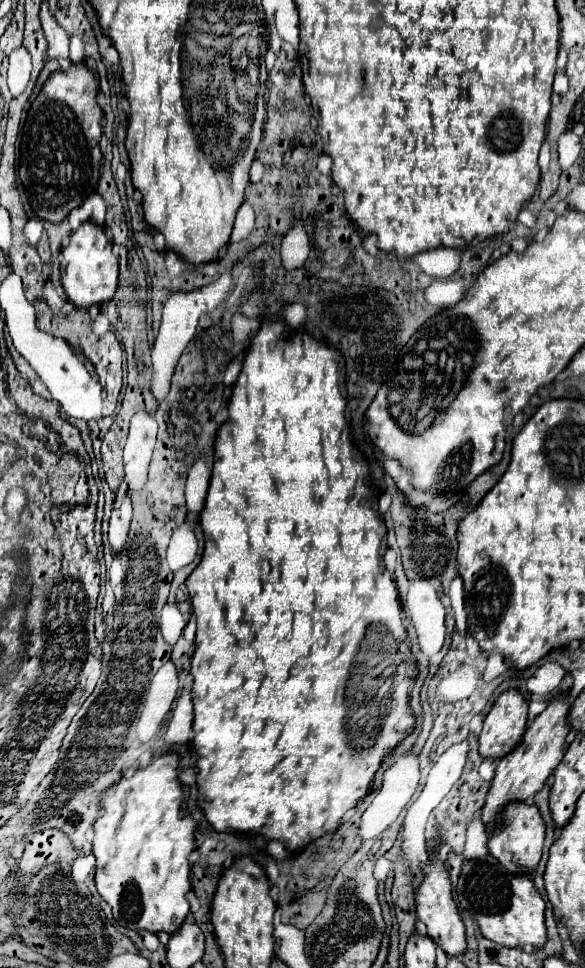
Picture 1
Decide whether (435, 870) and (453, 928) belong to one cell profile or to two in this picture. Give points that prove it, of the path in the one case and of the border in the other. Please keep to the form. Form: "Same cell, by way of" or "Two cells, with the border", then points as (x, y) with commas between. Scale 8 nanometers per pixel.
Same cell, by way of (444, 900)

